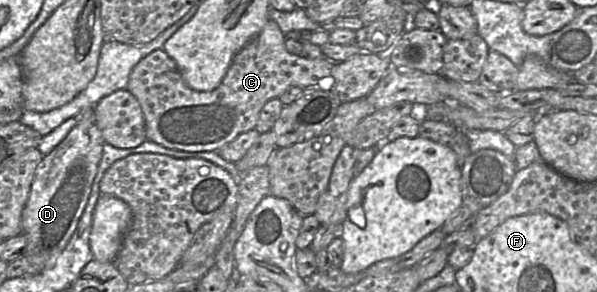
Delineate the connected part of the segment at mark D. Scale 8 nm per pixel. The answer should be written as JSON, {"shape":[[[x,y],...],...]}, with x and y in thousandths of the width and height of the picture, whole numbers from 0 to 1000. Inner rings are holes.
{"shape":[[[156,366],[154,373],[144,370],[139,401],[132,401],[129,390],[126,404],[129,428],[84,527],[72,538],[62,572],[49,675],[37,726],[37,801],[45,818],[44,870],[70,884],[75,921],[89,911],[89,894],[109,853],[131,774],[152,661],[176,490],[171,455],[159,421]]]}

